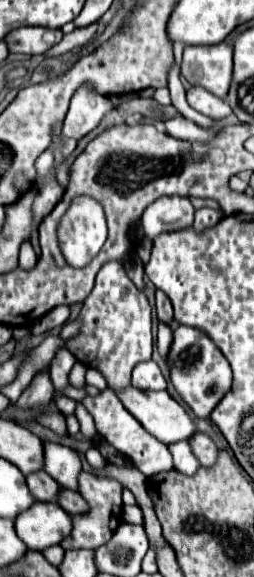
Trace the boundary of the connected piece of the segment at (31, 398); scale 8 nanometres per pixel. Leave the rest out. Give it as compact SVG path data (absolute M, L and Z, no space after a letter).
M44 371L44 375L36 373L30 387L24 389L20 399L16 401L18 407L36 407L36 405L48 405L54 397L54 385L50 379L50 373Z

